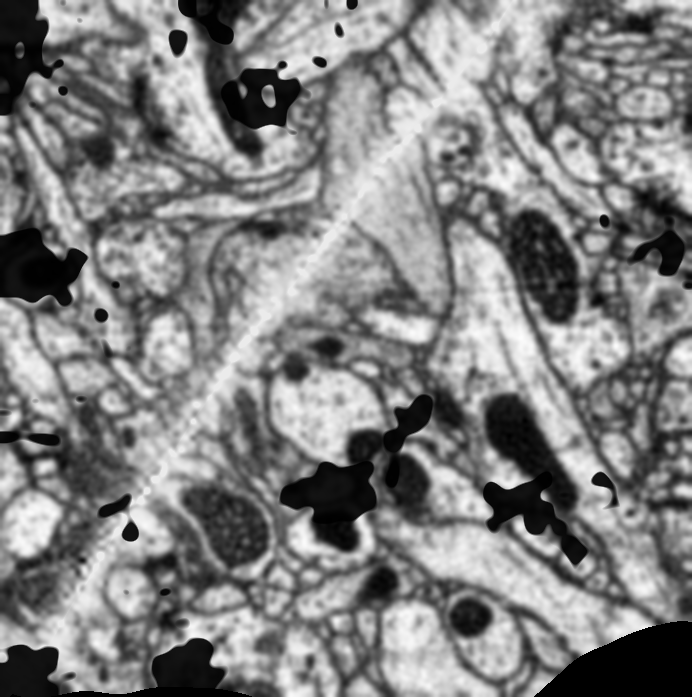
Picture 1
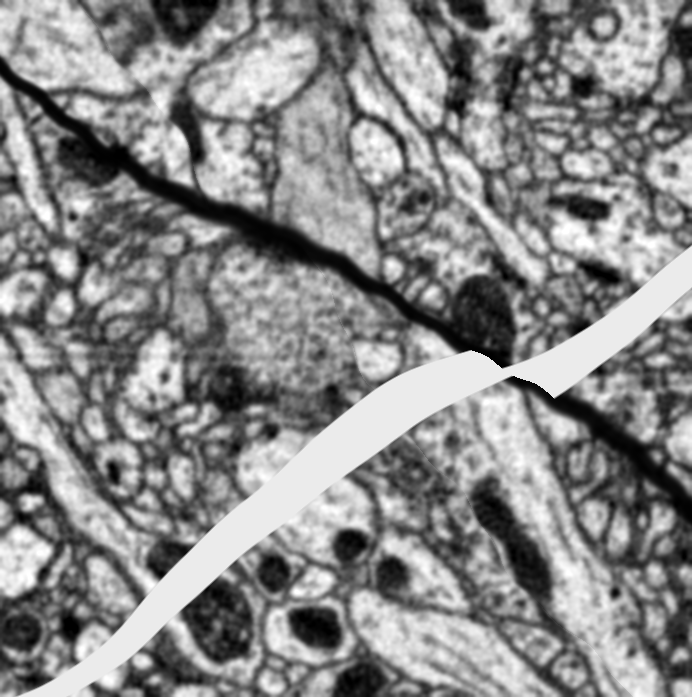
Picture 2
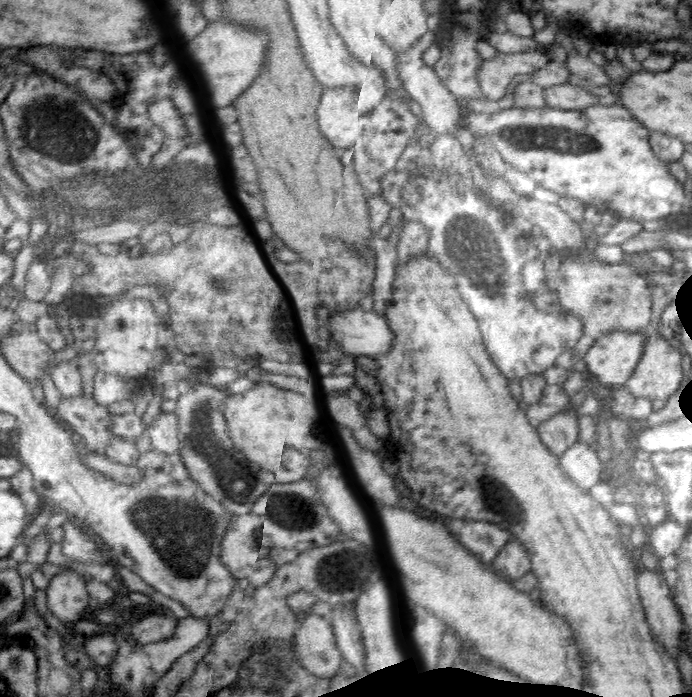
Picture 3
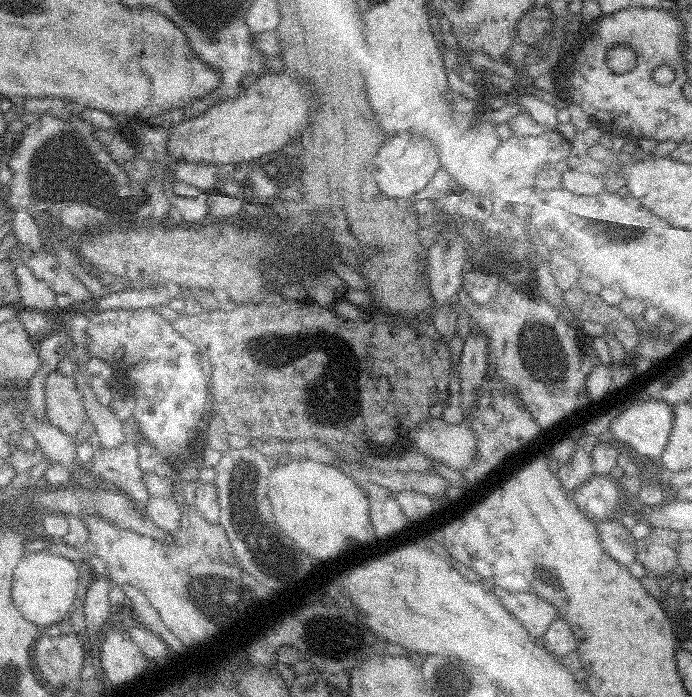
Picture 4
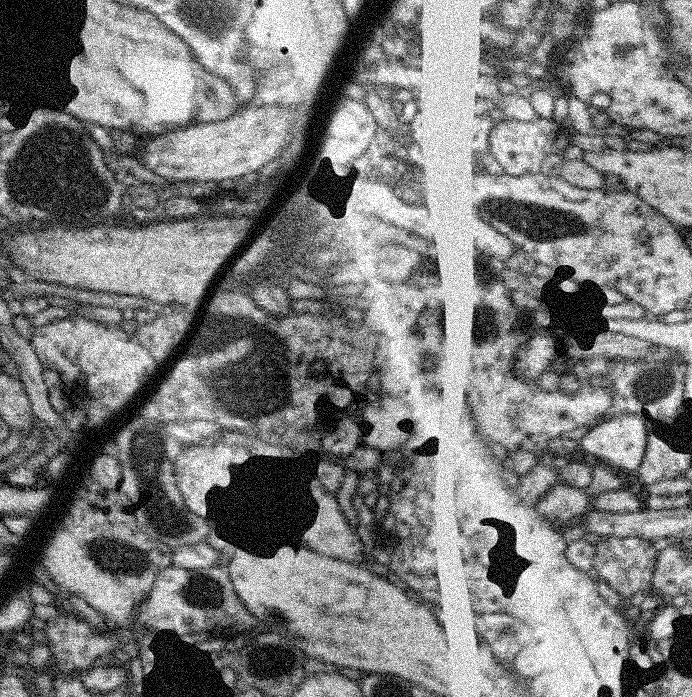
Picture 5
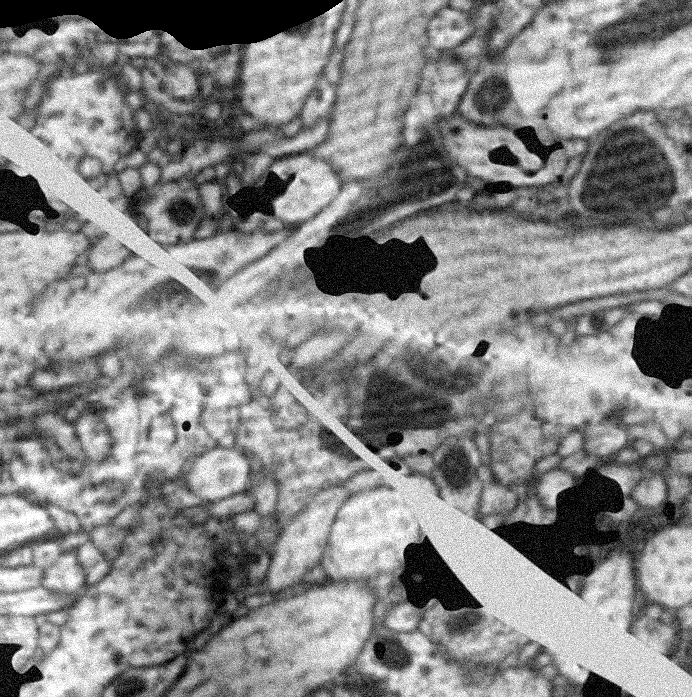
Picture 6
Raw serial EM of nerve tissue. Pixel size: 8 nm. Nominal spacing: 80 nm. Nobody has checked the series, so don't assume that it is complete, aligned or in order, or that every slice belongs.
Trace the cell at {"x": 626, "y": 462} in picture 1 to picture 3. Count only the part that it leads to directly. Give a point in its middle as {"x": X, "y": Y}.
{"x": 566, "y": 422}

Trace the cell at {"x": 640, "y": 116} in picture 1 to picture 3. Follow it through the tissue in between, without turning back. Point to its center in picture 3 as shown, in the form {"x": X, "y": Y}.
{"x": 567, "y": 97}

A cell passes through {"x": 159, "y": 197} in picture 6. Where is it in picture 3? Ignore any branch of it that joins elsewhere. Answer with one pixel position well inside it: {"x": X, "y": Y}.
{"x": 495, "y": 75}

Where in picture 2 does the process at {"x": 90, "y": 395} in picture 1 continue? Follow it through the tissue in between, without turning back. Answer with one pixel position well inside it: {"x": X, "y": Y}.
{"x": 63, "y": 391}

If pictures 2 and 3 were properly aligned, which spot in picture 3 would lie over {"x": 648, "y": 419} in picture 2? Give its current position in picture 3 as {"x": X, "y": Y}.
{"x": 636, "y": 305}

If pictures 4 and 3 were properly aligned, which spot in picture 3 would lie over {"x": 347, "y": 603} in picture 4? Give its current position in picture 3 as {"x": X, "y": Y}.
{"x": 353, "y": 534}

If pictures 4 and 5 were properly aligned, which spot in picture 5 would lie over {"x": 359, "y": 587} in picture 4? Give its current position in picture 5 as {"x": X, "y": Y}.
{"x": 298, "y": 615}

